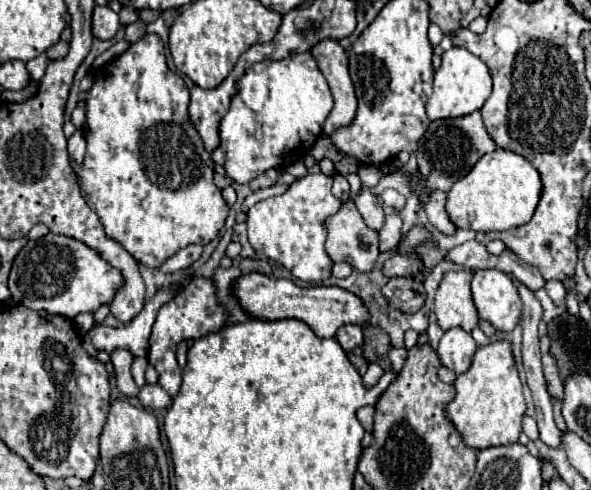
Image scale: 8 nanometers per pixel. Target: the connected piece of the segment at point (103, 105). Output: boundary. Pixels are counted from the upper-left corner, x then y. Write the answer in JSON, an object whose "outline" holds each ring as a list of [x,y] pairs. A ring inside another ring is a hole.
{"outline":[[[145,34],[139,42],[131,44],[103,68],[93,88],[81,94],[81,100],[87,102],[87,122],[83,126],[87,154],[81,164],[79,184],[81,192],[87,194],[87,204],[101,218],[107,236],[123,244],[137,262],[153,268],[159,268],[187,244],[211,242],[223,228],[229,208],[221,190],[213,184],[215,164],[189,122],[189,90],[181,76],[169,70],[163,40],[157,34]]]}

